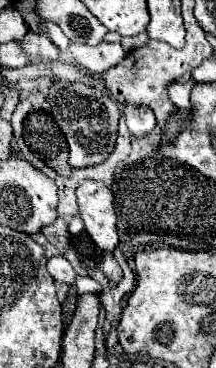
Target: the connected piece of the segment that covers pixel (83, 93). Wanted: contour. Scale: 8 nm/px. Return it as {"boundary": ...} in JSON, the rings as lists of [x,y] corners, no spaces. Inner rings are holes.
{"boundary":[[[55,80],[49,88],[47,98],[51,102],[51,114],[57,120],[61,132],[65,134],[69,146],[69,166],[89,168],[105,162],[113,152],[117,140],[117,122],[121,116],[119,104],[111,100],[107,92],[79,80]]]}

